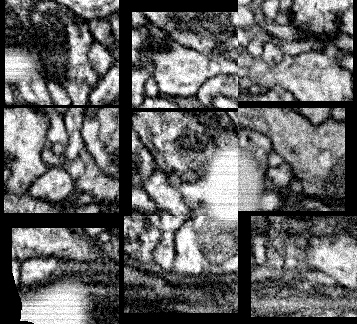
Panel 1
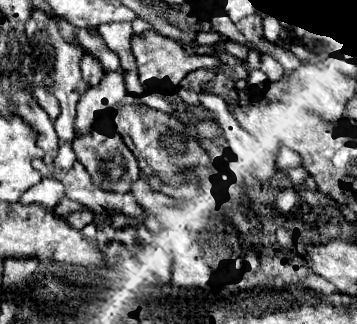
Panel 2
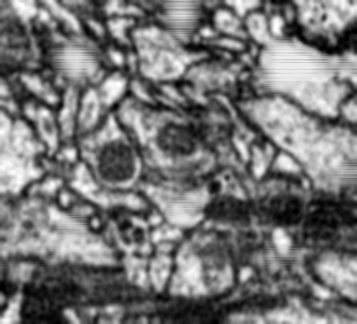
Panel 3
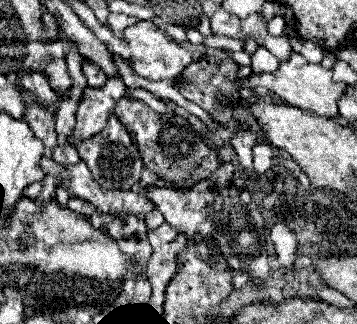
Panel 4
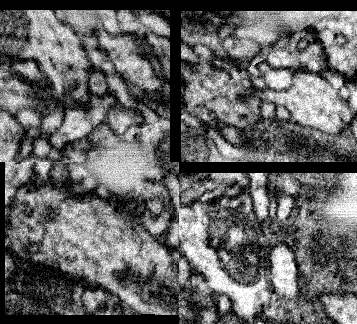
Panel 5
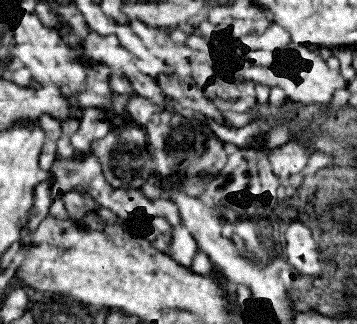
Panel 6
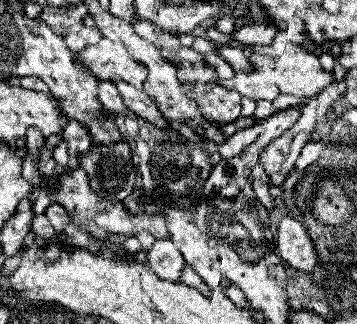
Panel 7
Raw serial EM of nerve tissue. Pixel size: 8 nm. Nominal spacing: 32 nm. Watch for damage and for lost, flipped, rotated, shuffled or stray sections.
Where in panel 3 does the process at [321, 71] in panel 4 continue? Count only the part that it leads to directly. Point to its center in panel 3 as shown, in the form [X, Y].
[314, 87]

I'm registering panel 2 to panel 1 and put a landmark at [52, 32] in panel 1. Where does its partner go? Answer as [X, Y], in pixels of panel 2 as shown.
[43, 41]

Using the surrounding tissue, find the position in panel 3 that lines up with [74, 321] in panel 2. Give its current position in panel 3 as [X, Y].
[77, 315]

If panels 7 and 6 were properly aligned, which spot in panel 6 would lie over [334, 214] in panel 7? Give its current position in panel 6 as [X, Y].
[342, 219]

